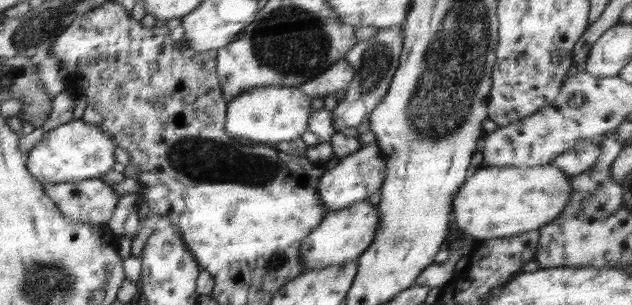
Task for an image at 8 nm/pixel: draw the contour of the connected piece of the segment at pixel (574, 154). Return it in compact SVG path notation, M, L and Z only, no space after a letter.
M586 140L576 142L574 146L555 156L552 163L564 170L564 173L576 175L590 170L596 164L598 156L600 156L600 145Z

